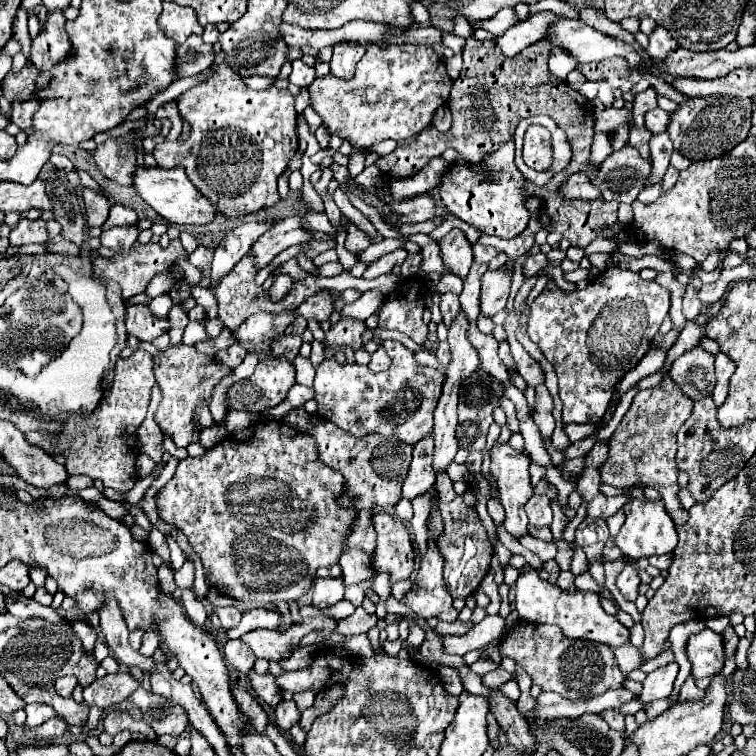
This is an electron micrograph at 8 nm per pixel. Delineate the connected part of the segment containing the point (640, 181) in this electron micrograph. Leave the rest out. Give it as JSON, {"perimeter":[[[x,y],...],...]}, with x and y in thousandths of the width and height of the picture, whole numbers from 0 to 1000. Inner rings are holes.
{"perimeter":[[[829,192],[795,216],[782,242],[798,255],[800,266],[837,269],[861,234],[861,221],[861,210],[848,208],[840,194]]]}

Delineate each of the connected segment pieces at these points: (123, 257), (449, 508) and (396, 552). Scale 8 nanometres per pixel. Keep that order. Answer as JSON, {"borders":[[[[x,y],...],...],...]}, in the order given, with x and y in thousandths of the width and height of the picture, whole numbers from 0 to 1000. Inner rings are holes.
{"borders":[[[[237,316],[226,319],[226,324],[221,329],[216,329],[210,321],[194,321],[194,324],[179,321],[171,332],[163,332],[157,337],[147,340],[147,343],[126,340],[123,343],[123,361],[126,361],[126,366],[131,366],[136,372],[152,372],[152,374],[157,374],[161,392],[165,396],[171,396],[171,393],[189,388],[205,361],[221,358],[224,353],[231,351],[234,343],[242,343],[242,340],[247,340],[247,335],[242,332]]],[[[604,655],[602,663],[586,668],[583,665],[583,681],[589,692],[589,708],[578,716],[583,724],[583,731],[589,734],[589,771],[599,792],[610,790],[618,792],[626,787],[647,755],[647,745],[652,737],[652,721],[647,716],[644,705],[636,705],[636,687],[628,673],[620,673],[612,668],[610,655]]],[[[496,679],[493,694],[499,702],[496,755],[515,758],[520,771],[544,763],[549,753],[549,726],[538,694],[515,679]]]]}

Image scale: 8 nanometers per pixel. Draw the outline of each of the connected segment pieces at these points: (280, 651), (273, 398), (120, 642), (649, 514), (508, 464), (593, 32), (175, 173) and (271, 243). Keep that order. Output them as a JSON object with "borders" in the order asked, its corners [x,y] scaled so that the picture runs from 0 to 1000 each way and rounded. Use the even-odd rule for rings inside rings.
{"borders":[[[[430,816],[403,819],[403,824],[388,827],[377,837],[366,837],[366,835],[356,835],[356,832],[329,835],[319,843],[319,848],[329,853],[329,858],[340,866],[340,872],[374,874],[374,872],[382,872],[388,866],[388,861],[396,856],[396,848],[403,837],[409,837],[414,832],[440,829],[443,824],[446,824],[443,819],[430,819]]],[[[351,472],[343,478],[337,493],[329,501],[313,504],[306,512],[303,525],[308,528],[308,541],[345,546],[356,538],[369,536],[388,509],[390,483],[380,475]]],[[[142,792],[134,803],[131,803],[131,819],[134,819],[134,837],[147,858],[147,866],[160,874],[160,880],[173,882],[181,880],[187,888],[202,888],[202,872],[200,869],[189,869],[184,861],[176,861],[168,843],[171,843],[171,832],[165,824],[165,816],[160,811],[157,795],[155,792]]],[[[835,660],[827,668],[827,681],[829,681],[829,689],[821,697],[819,708],[813,710],[813,718],[829,737],[861,737],[861,734],[888,731],[893,726],[893,721],[896,721],[893,692],[888,689],[888,684],[880,676],[880,668],[874,663]]],[[[655,586],[649,591],[649,628],[655,631],[655,636],[660,642],[660,663],[668,671],[668,679],[671,679],[671,687],[668,687],[665,694],[681,713],[697,708],[700,687],[694,681],[692,668],[705,655],[705,642],[702,642],[702,631],[700,631],[700,615],[702,615],[702,607],[700,607],[700,602],[694,597],[679,594],[671,586],[665,586],[665,589]]],[[[742,25],[742,30],[737,30],[737,46],[731,46],[729,57],[753,67],[766,83],[824,75],[832,89],[844,89],[849,81],[835,60],[758,25]]],[[[229,221],[229,224],[181,224],[181,231],[176,237],[176,245],[181,250],[181,255],[189,261],[189,266],[194,271],[200,271],[208,284],[213,284],[218,292],[231,295],[231,298],[271,298],[279,295],[287,287],[287,276],[284,271],[266,258],[258,245],[250,239],[250,234],[245,231],[242,221]]],[[[380,287],[361,298],[356,306],[351,306],[332,327],[332,332],[340,337],[340,351],[348,356],[361,345],[364,337],[369,337],[374,329],[385,324],[398,324],[403,319],[411,319],[414,311],[409,303],[403,303],[398,287]]]]}

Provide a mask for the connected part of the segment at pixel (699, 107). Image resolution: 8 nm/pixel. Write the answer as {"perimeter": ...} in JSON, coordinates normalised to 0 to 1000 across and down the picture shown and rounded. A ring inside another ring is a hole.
{"perimeter":[[[938,126],[909,131],[888,149],[882,176],[903,208],[914,213],[935,213],[959,205],[972,192],[978,192],[993,171],[993,131],[967,128],[967,126]]]}

